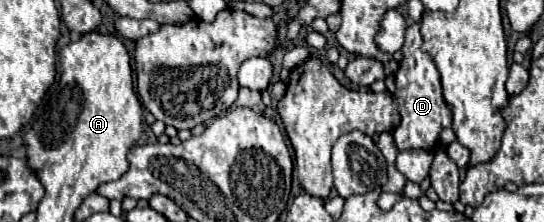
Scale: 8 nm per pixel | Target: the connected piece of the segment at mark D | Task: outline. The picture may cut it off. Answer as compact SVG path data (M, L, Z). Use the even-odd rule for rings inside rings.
M413 23L407 27L405 33L405 45L403 45L403 61L399 63L399 71L395 73L395 101L399 103L399 113L401 113L401 123L393 133L393 139L397 143L399 151L407 149L433 149L441 141L441 131L445 127L451 127L451 111L443 99L441 93L441 81L439 81L439 71L427 51L421 49L423 37L419 33L419 23Z

